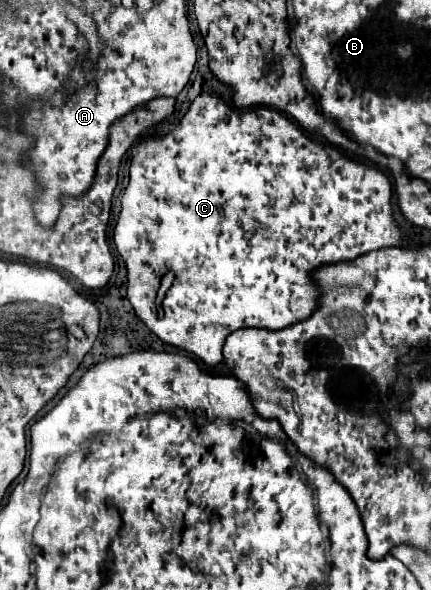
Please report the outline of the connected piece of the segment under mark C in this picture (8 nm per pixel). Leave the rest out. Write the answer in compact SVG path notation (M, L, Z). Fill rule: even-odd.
M202 92L196 96L188 108L188 112L182 116L182 120L164 136L158 138L142 139L133 148L130 162L130 182L128 188L122 194L122 210L120 218L114 230L114 242L118 246L118 252L126 264L128 270L128 300L132 302L136 316L166 344L172 344L176 348L182 348L206 364L214 366L224 360L222 356L222 346L226 336L232 330L240 328L266 328L266 330L282 330L288 328L296 322L302 322L310 318L318 304L320 304L320 288L314 282L312 274L324 266L324 264L338 264L338 262L348 262L356 260L358 256L378 250L378 248L388 248L388 246L412 246L406 238L404 232L398 228L394 220L394 208L392 208L392 182L390 178L378 170L376 166L368 166L346 152L334 148L332 144L306 136L302 128L292 122L288 116L280 114L274 108L268 106L256 106L256 108L234 108L228 106L220 96ZM166 272L174 272L174 284L168 290L168 296L162 302L162 316L158 316L158 308L154 302L154 294L158 292L158 282Z

